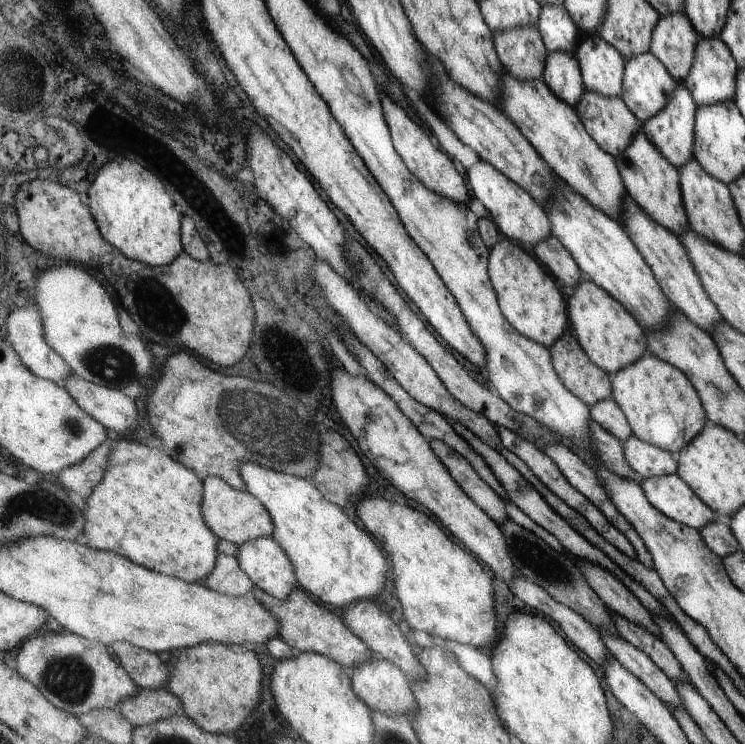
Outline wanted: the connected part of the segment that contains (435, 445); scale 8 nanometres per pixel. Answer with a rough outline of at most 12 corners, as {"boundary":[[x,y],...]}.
{"boundary":[[440,439],[434,454],[462,490],[498,524],[509,513],[505,500],[469,459]]}

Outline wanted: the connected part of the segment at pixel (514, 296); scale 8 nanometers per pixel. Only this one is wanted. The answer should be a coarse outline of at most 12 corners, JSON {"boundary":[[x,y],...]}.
{"boundary":[[505,237],[490,280],[518,332],[550,346],[566,324],[554,280]]}

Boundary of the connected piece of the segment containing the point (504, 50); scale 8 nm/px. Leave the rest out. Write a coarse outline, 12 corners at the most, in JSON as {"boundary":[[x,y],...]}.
{"boundary":[[536,27],[495,30],[506,72],[543,80],[550,52]]}

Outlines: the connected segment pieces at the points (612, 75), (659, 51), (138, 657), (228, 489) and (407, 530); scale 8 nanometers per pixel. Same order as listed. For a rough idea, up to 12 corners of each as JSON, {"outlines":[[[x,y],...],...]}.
{"outlines":[[[599,35],[576,54],[588,91],[620,96],[626,58]],[[687,15],[658,21],[650,52],[682,82],[702,36]],[[126,641],[108,647],[140,688],[165,688],[158,653]],[[204,479],[202,510],[220,540],[270,537],[263,502],[225,479]],[[364,497],[414,631],[490,651],[492,578],[434,518]]]}

